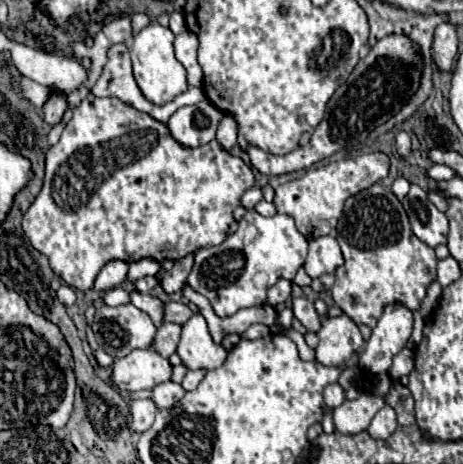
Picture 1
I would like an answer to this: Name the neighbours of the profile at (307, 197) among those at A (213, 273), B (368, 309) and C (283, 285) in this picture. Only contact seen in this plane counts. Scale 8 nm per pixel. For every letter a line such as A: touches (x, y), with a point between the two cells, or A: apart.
A: touches (295, 225)
B: touches (347, 198)
C: apart

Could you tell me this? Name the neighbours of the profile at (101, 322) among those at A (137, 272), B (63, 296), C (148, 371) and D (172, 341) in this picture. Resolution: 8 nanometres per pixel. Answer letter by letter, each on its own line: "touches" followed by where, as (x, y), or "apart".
A: apart
B: apart
C: touches (132, 351)
D: touches (154, 337)

